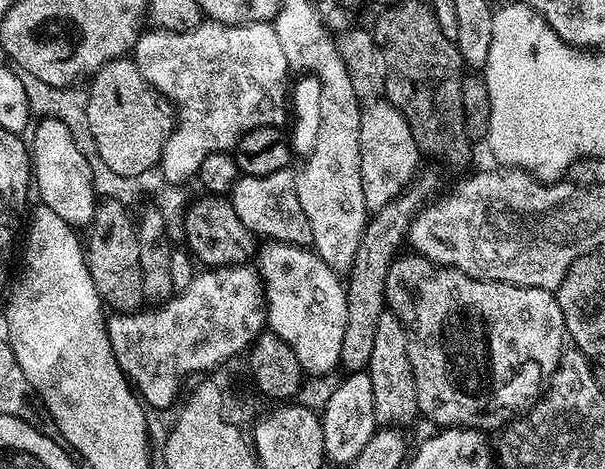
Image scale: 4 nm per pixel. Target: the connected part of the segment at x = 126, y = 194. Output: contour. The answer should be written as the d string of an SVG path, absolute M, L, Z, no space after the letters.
M17 70L16 76L18 77L18 81L22 81L22 89L26 89L28 109L33 116L57 119L58 121L62 121L62 125L66 125L66 129L70 129L70 133L74 137L78 149L82 149L82 157L86 157L86 161L90 165L92 184L97 196L119 199L125 205L132 205L139 191L152 191L155 189L156 183L152 180L152 177L148 175L139 175L133 179L122 177L118 173L114 173L114 169L110 169L110 165L106 165L106 161L102 161L102 157L98 153L98 145L88 128L88 118L86 117L86 109L84 108L86 99L81 92L79 95L76 89L46 85L46 81L34 77L34 73L26 73L22 70Z

